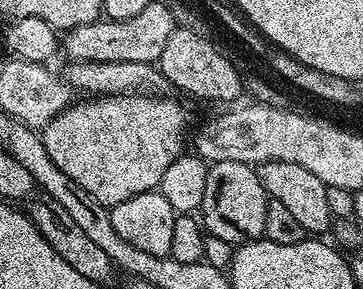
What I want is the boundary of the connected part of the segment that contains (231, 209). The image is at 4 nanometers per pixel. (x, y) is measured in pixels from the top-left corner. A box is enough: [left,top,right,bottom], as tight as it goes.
[200,161,269,245]

